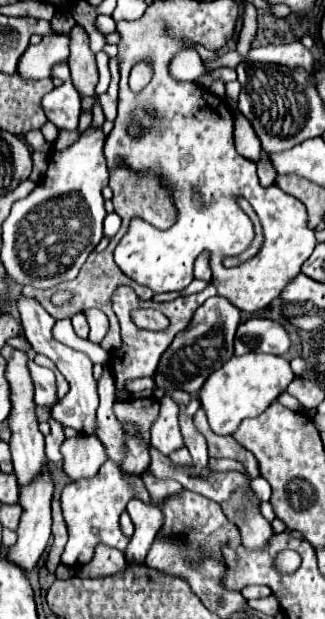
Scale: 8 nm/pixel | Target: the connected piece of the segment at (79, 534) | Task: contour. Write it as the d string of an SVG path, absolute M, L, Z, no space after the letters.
M106 461L94 479L80 479L80 481L68 483L62 489L62 497L60 497L62 515L64 515L64 521L68 527L68 543L62 551L60 561L68 567L76 567L76 563L86 565L92 561L94 549L100 543L124 551L126 545L130 543L130 539L122 535L118 519L132 497L148 501L148 491L144 489L142 479L122 475L122 471L112 461Z

